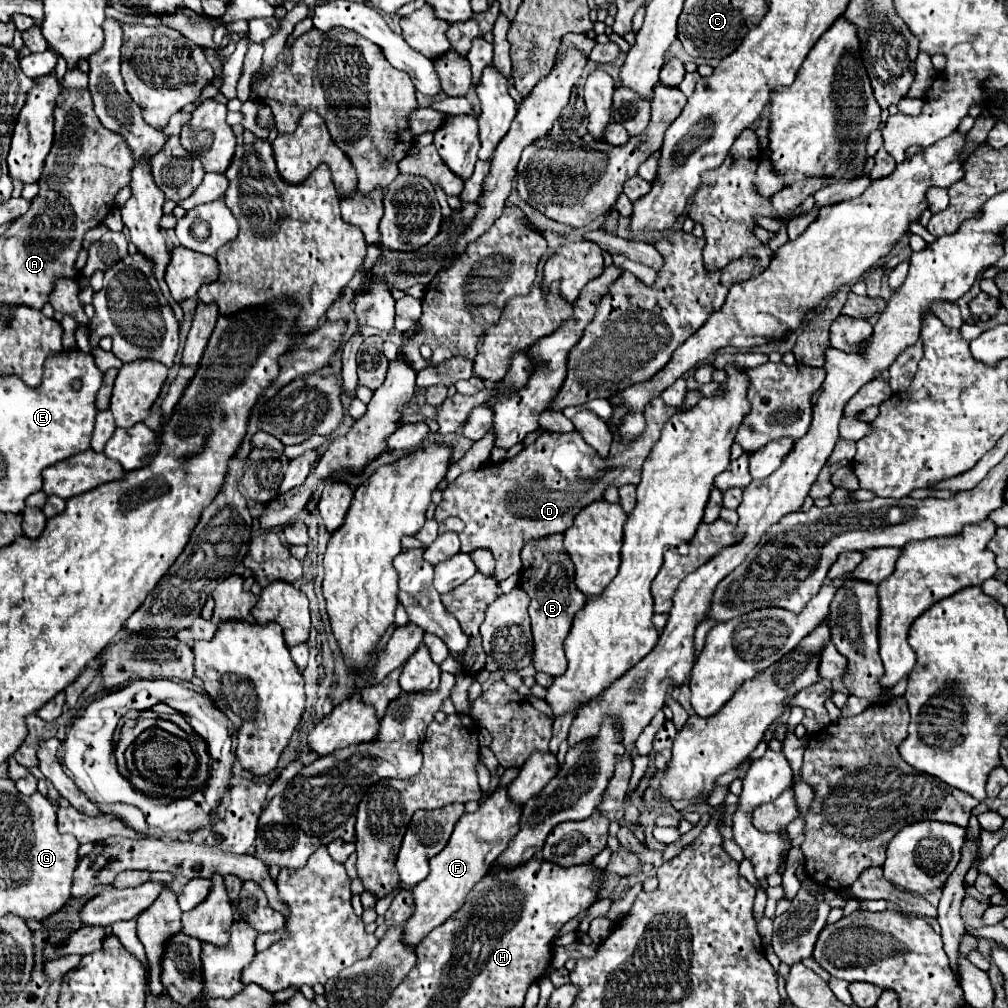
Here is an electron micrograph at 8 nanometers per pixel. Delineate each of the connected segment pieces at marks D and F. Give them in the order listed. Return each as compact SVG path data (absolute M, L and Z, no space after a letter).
M653 398L645 406L647 428L643 434L631 446L619 446L619 442L613 442L607 460L599 458L577 430L569 434L543 432L533 446L523 448L523 452L513 460L463 472L443 490L443 500L435 510L435 520L441 522L449 516L459 516L465 522L463 552L489 548L495 556L493 578L501 582L521 570L519 554L523 544L565 532L583 506L593 500L601 500L603 490L609 484L615 484L617 488L639 484L643 462L649 458L663 426L675 412L679 410L671 410L661 398Z
M499 788L485 804L479 806L477 812L463 814L459 818L447 846L435 858L431 858L429 876L411 888L415 910L411 918L403 924L401 940L405 946L415 948L435 926L443 924L457 910L461 910L467 894L473 890L479 878L483 878L489 872L491 862L507 848L507 842L517 834L519 816L521 808L517 808L509 800L507 788Z

